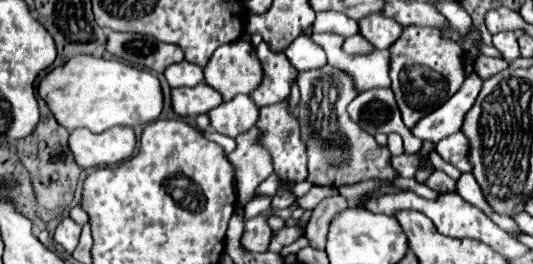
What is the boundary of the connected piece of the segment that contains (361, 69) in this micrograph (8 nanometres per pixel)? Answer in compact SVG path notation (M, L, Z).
M316 35L316 43L322 43L328 63L344 73L348 73L356 85L356 91L362 93L364 89L374 87L390 87L389 63L390 53L388 49L376 49L370 55L356 55L350 57L342 51L343 37L338 35Z

